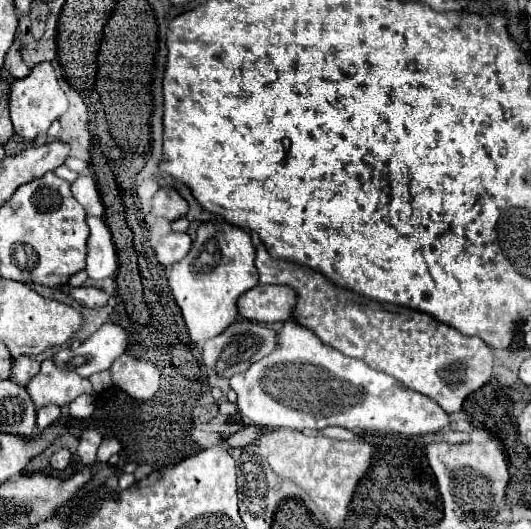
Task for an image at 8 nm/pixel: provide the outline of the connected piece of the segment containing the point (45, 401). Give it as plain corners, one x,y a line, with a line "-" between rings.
50,359
42,363
40,373
32,381
28,381
24,389
32,397
36,411
46,405
64,407
76,397
84,393
92,393
92,385
88,383
88,379
80,377
78,373
56,369

